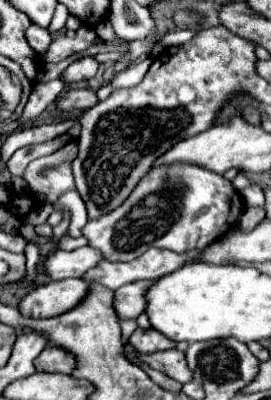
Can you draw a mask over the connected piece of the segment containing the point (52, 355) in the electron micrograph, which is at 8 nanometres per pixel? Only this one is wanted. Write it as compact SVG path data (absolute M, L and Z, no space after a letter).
M47 345L41 355L35 359L35 369L37 371L45 371L45 373L65 373L71 375L73 369L77 367L75 357L61 349L61 347L51 347Z

